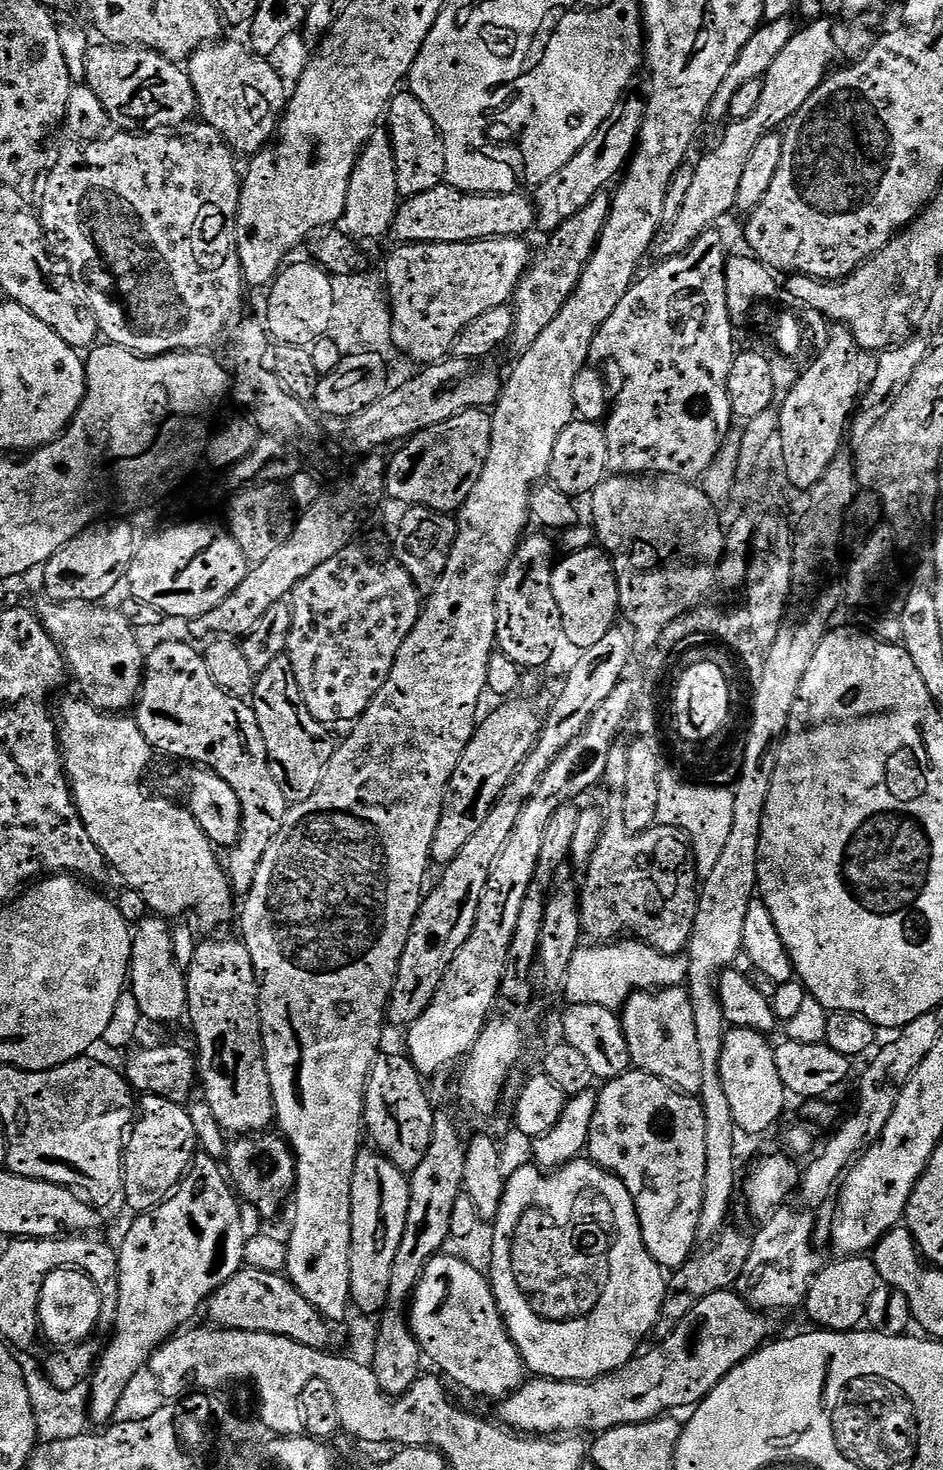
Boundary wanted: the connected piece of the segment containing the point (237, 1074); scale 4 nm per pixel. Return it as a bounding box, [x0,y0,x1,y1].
[185,940,276,1136]

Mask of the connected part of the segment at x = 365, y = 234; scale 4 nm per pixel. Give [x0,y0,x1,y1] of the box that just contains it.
[341,132,401,242]

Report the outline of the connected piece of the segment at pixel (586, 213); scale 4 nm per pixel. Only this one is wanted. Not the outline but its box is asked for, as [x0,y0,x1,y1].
[514,192,611,346]

